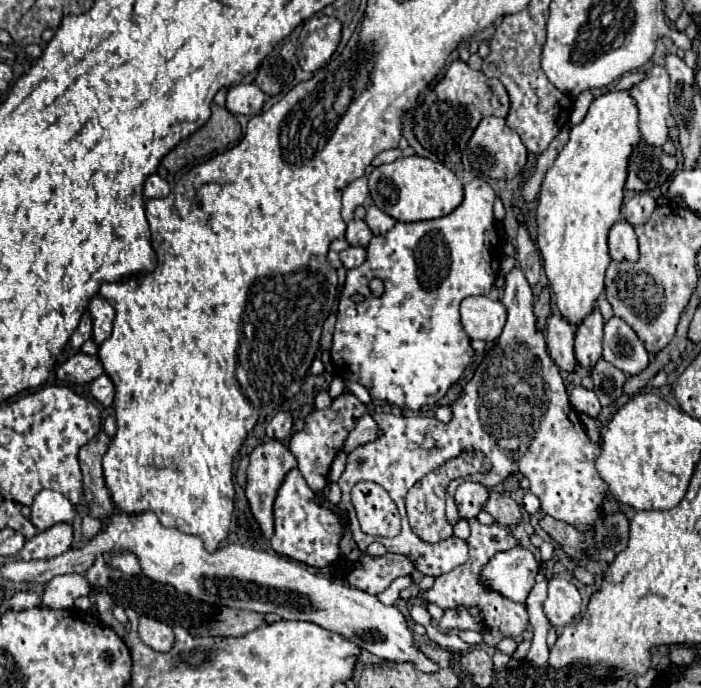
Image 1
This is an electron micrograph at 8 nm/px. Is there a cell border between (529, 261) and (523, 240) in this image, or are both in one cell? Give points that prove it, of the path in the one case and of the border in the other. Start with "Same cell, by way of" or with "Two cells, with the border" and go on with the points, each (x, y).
Same cell, by way of (524, 251)

